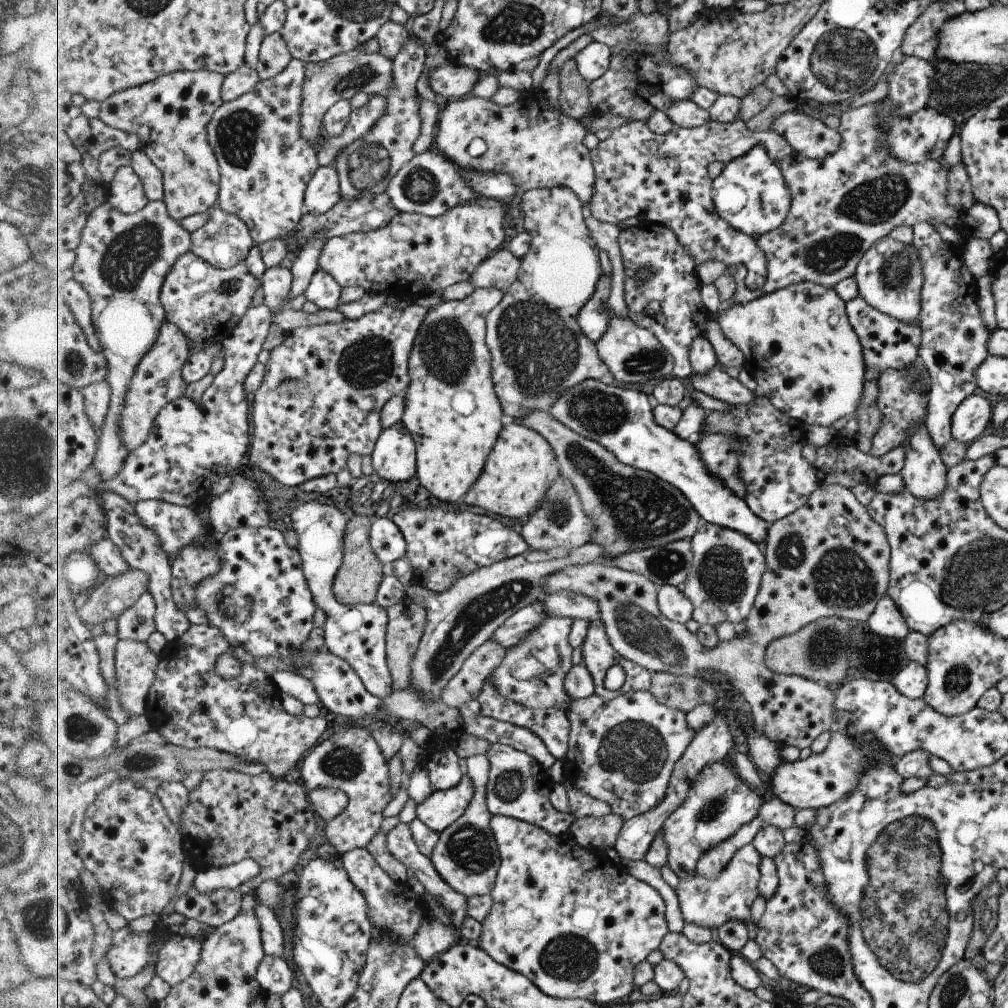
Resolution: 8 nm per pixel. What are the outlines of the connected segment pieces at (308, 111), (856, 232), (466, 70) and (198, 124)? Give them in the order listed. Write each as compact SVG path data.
M351 50L329 58L326 62L306 64L306 85L304 86L303 106L301 114L301 134L305 140L313 142L321 136L323 118L331 106L346 98L351 98L360 93L372 95L386 95L394 80L394 59L381 54L363 53Z
M865 104L853 110L847 110L839 118L837 132L841 136L841 144L833 154L825 156L823 160L806 158L803 154L793 153L783 162L778 162L782 168L787 184L793 194L791 212L787 222L779 230L763 234L757 240L761 250L767 254L769 268L767 284L761 289L752 289L746 284L747 269L741 264L730 269L723 267L722 274L730 274L737 282L737 292L732 304L748 304L771 292L810 281L814 284L834 288L845 278L853 277L863 254L875 243L875 240L888 237L888 233L897 226L913 227L916 223L933 220L941 222L943 226L956 227L961 223L962 215L951 206L945 204L945 190L947 190L948 171L941 166L938 160L927 160L923 163L910 164L895 160L887 154L885 146L881 144L881 128L879 128L879 114L875 114L874 104Z
M452 61L427 72L430 88L436 94L451 100L465 98L469 92L473 92L483 74L485 72L481 70Z
M211 70L178 71L157 80L116 93L102 103L100 118L115 129L137 134L143 140L142 150L163 172L164 202L169 215L179 222L199 213L207 213L218 203L222 182L221 169L207 138L207 126L215 112L224 104L222 98L225 76Z

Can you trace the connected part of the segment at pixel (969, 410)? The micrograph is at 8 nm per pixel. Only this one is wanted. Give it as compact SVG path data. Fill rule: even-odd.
M967 396L951 416L951 439L962 444L973 443L991 425L992 410L992 404L983 396Z

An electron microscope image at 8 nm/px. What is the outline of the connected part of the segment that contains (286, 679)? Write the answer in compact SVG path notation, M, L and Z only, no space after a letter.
M277 670L271 676L271 680L278 686L281 694L289 694L305 705L316 704L320 707L319 694L315 692L315 686L311 680L287 670Z

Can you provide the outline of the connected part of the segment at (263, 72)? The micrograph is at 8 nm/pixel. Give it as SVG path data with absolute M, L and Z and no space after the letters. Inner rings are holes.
M280 32L269 34L261 46L256 70L261 79L273 79L289 66L294 57Z

